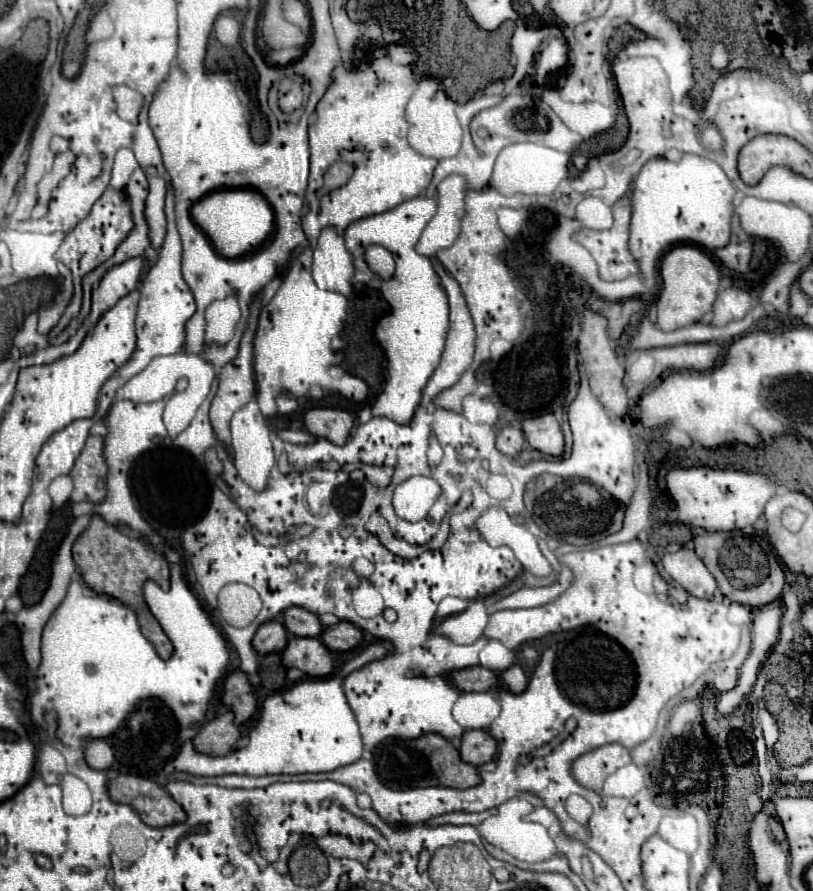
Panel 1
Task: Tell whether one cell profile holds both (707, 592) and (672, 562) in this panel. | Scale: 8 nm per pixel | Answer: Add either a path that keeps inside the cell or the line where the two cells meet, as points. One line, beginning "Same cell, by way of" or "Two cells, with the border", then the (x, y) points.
Same cell, by way of (709, 590)

